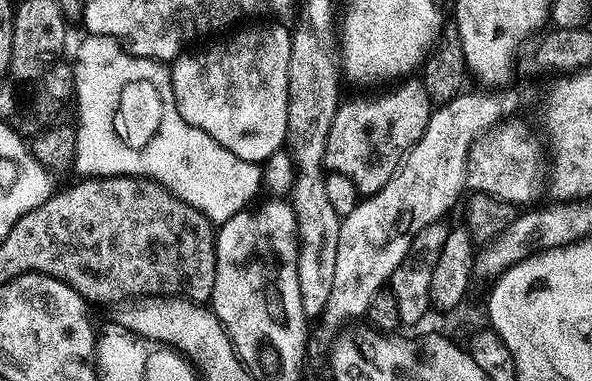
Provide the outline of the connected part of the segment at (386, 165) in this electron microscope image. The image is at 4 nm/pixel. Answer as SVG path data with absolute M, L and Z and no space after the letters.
M412 76L401 81L389 94L380 94L377 98L352 98L341 101L334 112L330 132L326 136L323 169L333 174L346 176L356 186L357 195L377 194L394 176L394 172L403 162L405 153L420 139L426 124L430 120L434 103L428 97L423 81Z

